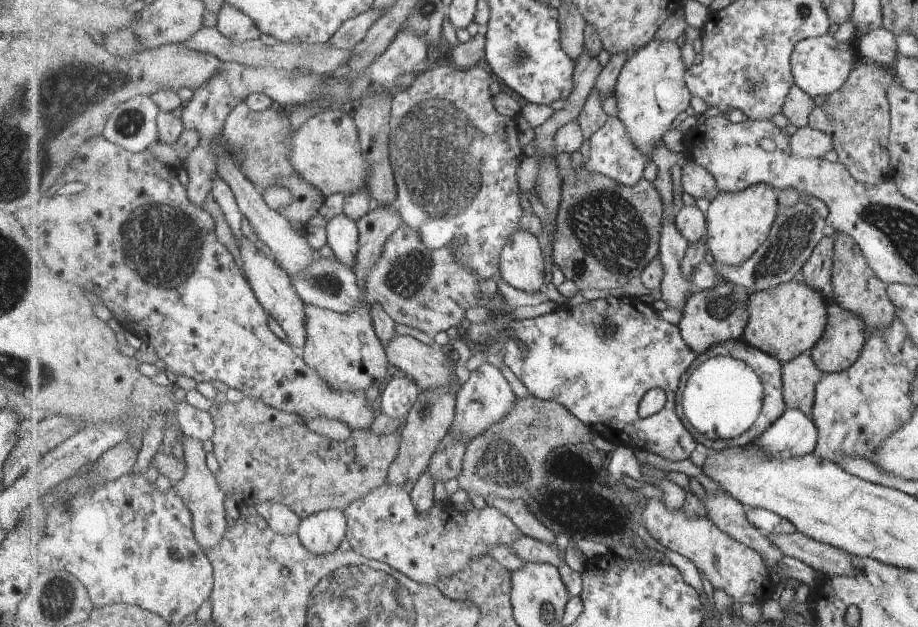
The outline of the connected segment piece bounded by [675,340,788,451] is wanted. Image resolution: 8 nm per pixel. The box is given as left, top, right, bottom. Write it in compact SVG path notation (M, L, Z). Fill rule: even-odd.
M728 340L726 343L716 344L714 347L709 348L708 351L701 353L695 357L693 360L693 364L689 366L689 370L683 374L683 378L681 378L681 386L675 390L677 392L677 398L675 398L675 402L677 402L677 416L681 418L681 422L683 422L683 426L691 432L691 436L695 438L695 442L704 445L708 449L712 449L714 451L720 451L728 448L745 448L748 444L753 444L757 439L760 438L761 435L764 434L765 431L768 430L769 427L772 426L776 420L779 420L781 416L785 414L785 411L788 410L787 403L784 401L784 367L783 363L774 356L771 356L769 353L763 352L761 349L757 347L753 347L752 345L747 344L745 340ZM719 355L733 357L742 361L745 361L751 368L755 369L755 372L761 377L761 380L764 384L765 398L764 405L757 419L757 422L747 431L745 434L738 436L737 438L721 438L721 440L711 440L708 439L704 434L701 434L698 430L694 429L690 422L688 421L686 415L684 414L684 410L682 408L682 399L684 398L684 388L690 374L700 365L703 364L708 358L713 358Z

